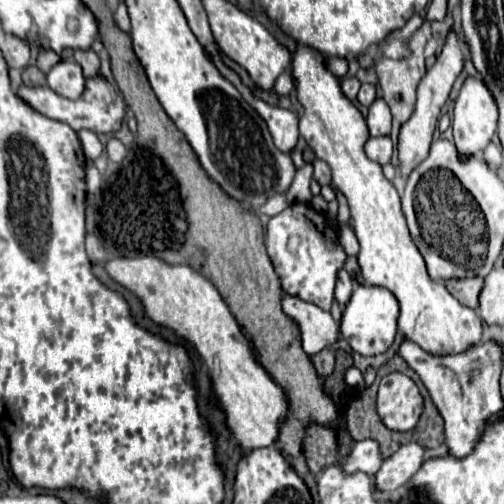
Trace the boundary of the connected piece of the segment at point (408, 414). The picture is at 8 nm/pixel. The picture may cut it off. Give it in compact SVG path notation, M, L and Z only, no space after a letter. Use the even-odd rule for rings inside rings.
M394 372L380 380L378 414L391 430L405 432L416 426L422 414L422 396L406 374Z

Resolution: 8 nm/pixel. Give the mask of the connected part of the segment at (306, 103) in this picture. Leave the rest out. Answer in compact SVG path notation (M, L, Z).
M296 44L292 52L292 78L298 102L304 108L300 134L314 150L316 158L330 166L334 188L348 200L352 212L350 226L360 242L358 264L364 282L382 286L398 298L398 330L422 350L430 354L464 352L470 344L480 340L480 316L476 310L460 304L442 282L434 282L428 276L424 258L410 238L396 188L382 174L382 166L368 160L364 152L364 140L368 140L370 134L362 112L344 96L338 78L328 70L324 54L310 46Z

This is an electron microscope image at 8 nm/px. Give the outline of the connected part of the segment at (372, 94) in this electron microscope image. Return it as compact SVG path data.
M362 84L358 92L358 102L364 106L370 106L372 100L376 100L376 86L374 84Z

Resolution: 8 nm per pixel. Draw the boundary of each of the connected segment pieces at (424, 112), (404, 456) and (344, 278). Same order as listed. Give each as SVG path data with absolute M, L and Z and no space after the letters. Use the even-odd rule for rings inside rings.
M452 28L446 36L446 42L444 42L440 56L436 58L436 64L430 68L430 72L426 72L426 76L422 78L422 82L418 86L418 102L416 102L416 110L414 110L412 118L400 130L398 154L400 154L402 176L408 176L412 172L412 168L428 156L428 150L432 144L432 134L436 128L436 120L438 120L440 110L442 110L444 102L448 100L452 84L458 78L458 74L462 72L462 68L464 68L464 54L462 54L462 46L460 46L460 32L456 32Z
M418 442L404 444L396 454L386 458L380 472L374 476L376 488L382 492L392 492L392 490L398 490L400 486L408 484L412 480L412 476L420 470L420 466L424 462L424 452L426 452L426 448Z
M340 270L338 282L336 282L336 300L342 308L346 308L350 298L352 298L352 278L346 270Z

